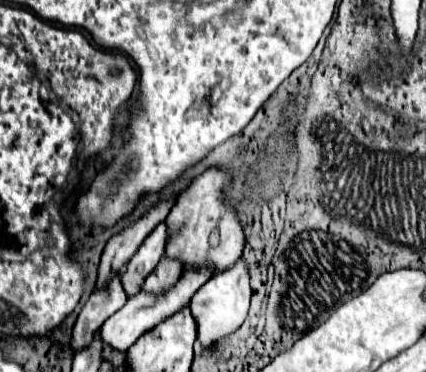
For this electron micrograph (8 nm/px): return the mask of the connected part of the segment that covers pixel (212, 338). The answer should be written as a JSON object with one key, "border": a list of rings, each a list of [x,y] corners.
{"border":[[[242,259],[234,263],[224,275],[216,275],[216,279],[208,279],[200,291],[190,301],[190,311],[192,317],[196,319],[196,335],[202,345],[202,349],[218,349],[220,341],[232,335],[240,325],[246,321],[248,315],[248,305],[250,305],[250,283],[248,283],[248,269]]]}

